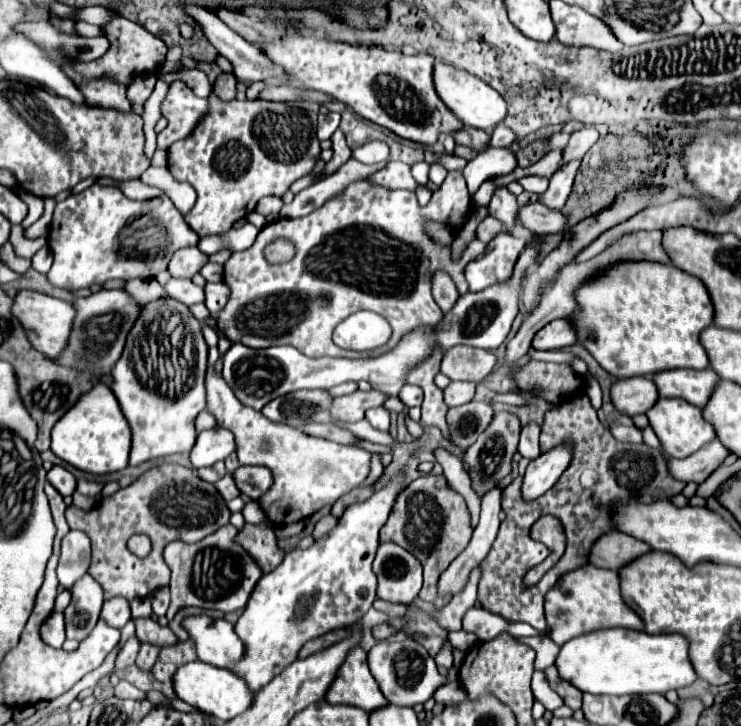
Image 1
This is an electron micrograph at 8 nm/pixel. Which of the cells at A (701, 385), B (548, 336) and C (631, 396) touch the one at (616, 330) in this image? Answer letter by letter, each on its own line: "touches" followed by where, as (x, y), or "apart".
A: touches (679, 368)
B: touches (573, 329)
C: touches (632, 376)

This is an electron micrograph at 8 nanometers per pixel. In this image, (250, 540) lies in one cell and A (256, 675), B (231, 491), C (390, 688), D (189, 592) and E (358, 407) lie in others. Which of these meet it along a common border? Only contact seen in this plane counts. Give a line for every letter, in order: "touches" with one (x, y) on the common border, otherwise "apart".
A: touches (276, 567)
B: apart
C: apart
D: touches (247, 552)
E: apart

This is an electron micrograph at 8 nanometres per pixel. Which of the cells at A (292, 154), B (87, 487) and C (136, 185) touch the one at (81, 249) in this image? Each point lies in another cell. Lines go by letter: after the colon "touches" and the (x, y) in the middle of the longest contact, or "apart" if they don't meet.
A: touches (190, 227)
B: apart
C: touches (124, 194)

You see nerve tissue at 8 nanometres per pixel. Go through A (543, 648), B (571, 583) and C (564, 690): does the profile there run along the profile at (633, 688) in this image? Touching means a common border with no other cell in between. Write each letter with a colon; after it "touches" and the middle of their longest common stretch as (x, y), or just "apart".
A: touches (557, 654)
B: touches (601, 628)
C: touches (567, 680)

